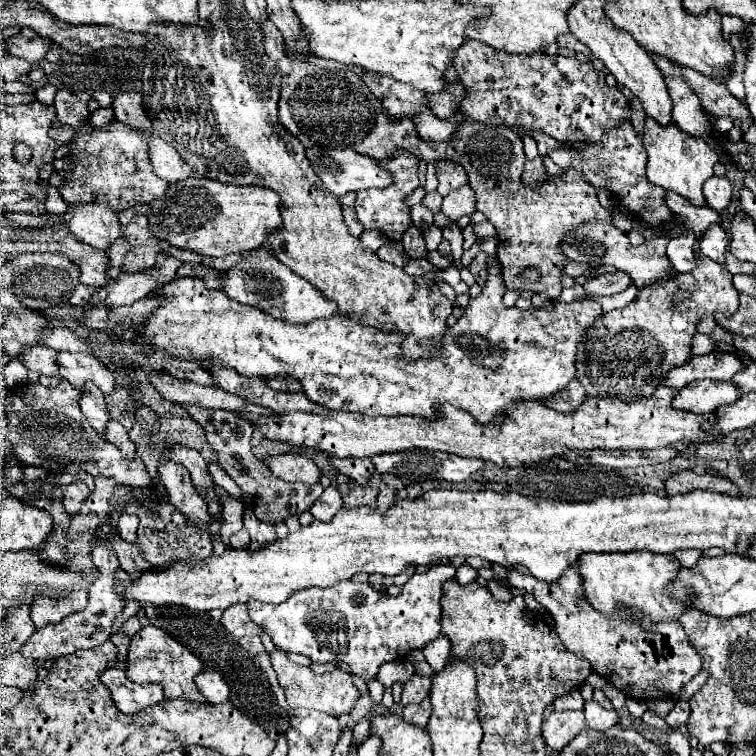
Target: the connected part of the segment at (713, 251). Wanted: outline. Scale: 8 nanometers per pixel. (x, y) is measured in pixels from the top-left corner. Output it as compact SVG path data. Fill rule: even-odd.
M709 225L701 239L699 239L699 247L701 247L701 253L707 255L709 259L721 263L721 267L725 267L725 247L729 245L729 239L727 239L727 233L721 225Z

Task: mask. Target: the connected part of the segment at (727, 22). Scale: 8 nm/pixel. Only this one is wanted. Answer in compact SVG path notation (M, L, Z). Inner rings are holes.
M728 15L722 16L722 31L723 37L730 41L730 38L735 33L743 33L744 32L744 22L739 17L733 17Z

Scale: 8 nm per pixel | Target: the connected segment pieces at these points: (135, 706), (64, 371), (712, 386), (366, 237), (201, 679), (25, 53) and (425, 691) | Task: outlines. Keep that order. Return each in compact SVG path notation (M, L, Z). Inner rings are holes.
M121 667L107 669L101 679L109 687L115 707L125 715L135 715L165 699L159 685L137 685L125 675L125 669Z
M59 353L59 375L77 389L85 391L85 383L93 383L103 395L111 395L117 389L113 371L105 367L91 353Z
M701 379L695 383L689 383L675 395L675 407L707 415L713 413L719 405L735 403L741 397L741 389L733 381L713 381L713 379Z
M363 231L361 237L359 237L363 249L371 249L371 251L377 251L383 243L385 243L385 235L379 235L375 231Z
M207 669L195 677L195 683L207 703L223 703L229 701L229 685L225 683L223 675L215 669Z
M13 35L11 39L7 39L5 49L19 57L25 59L29 63L39 63L45 59L47 51L53 47L55 43L51 43L51 39L43 39L43 37L35 37L35 39L27 39L23 35Z
M415 675L411 681L403 685L403 705L419 705L431 691L431 679L429 677L419 677Z

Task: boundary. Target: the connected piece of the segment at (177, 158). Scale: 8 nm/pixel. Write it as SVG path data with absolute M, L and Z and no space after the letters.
M161 137L151 139L149 155L151 155L151 163L155 167L155 173L161 179L165 179L167 183L179 183L193 175L191 167L181 159L181 155L173 149L173 145L163 141Z

